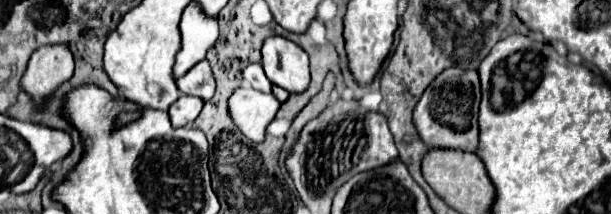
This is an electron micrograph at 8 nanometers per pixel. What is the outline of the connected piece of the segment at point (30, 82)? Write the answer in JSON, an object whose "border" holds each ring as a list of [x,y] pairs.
{"border":[[[69,44],[41,46],[33,52],[21,84],[37,104],[43,104],[63,80],[73,76],[73,70],[75,60]]]}

